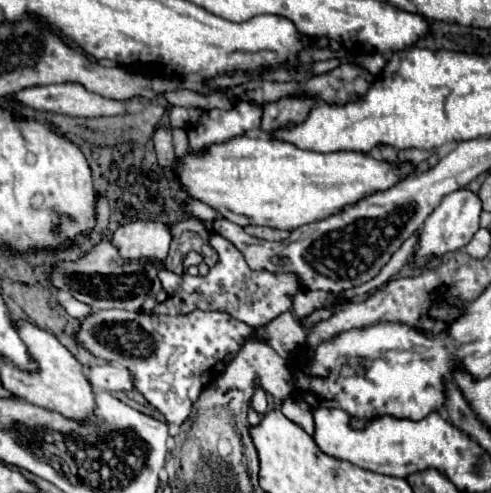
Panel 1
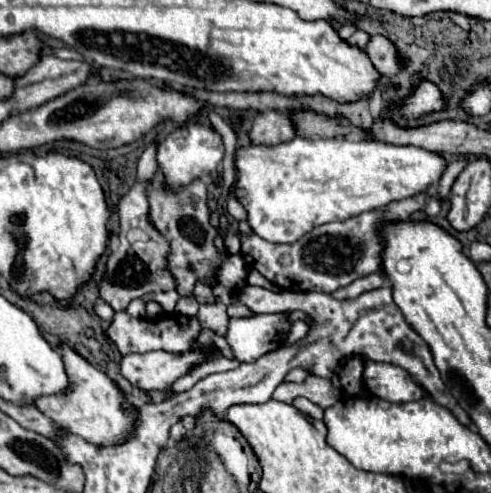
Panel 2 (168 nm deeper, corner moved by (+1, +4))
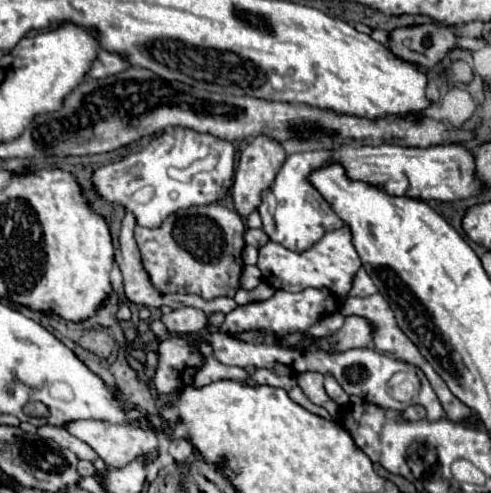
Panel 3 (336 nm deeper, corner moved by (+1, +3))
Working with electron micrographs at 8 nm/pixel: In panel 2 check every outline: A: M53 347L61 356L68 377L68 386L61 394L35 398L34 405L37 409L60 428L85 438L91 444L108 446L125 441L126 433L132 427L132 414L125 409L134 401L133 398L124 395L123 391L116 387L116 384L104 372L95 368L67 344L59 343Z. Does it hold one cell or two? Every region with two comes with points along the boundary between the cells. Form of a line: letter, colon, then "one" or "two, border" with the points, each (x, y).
A: one

